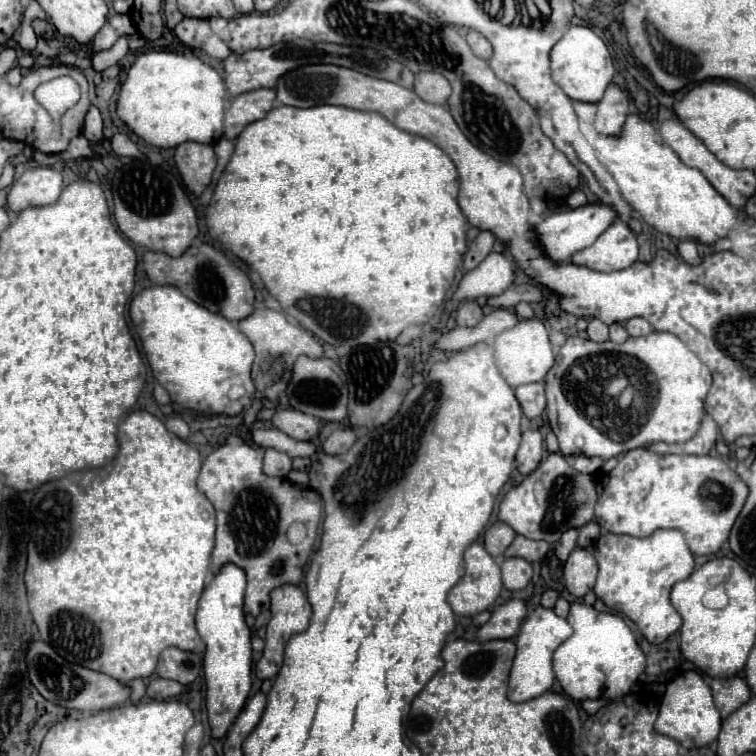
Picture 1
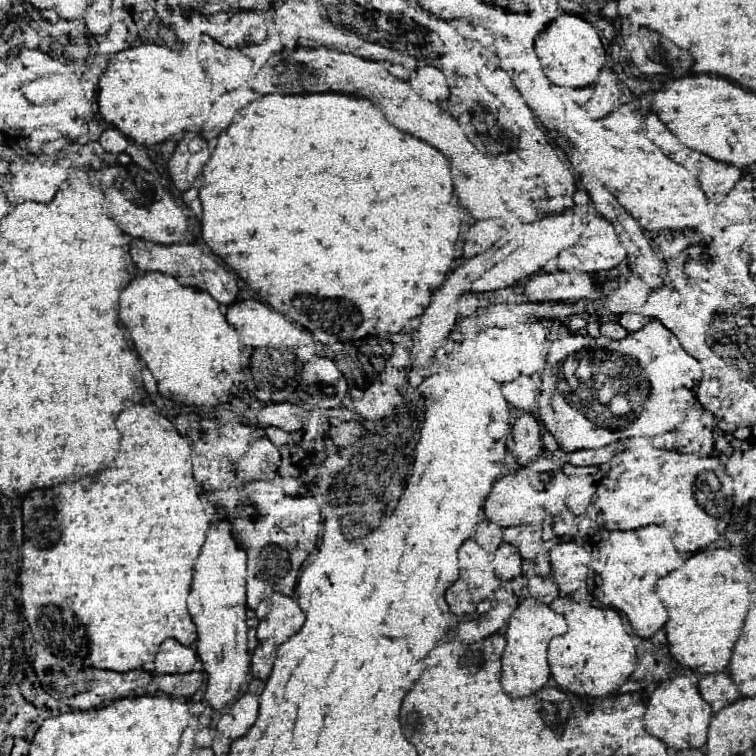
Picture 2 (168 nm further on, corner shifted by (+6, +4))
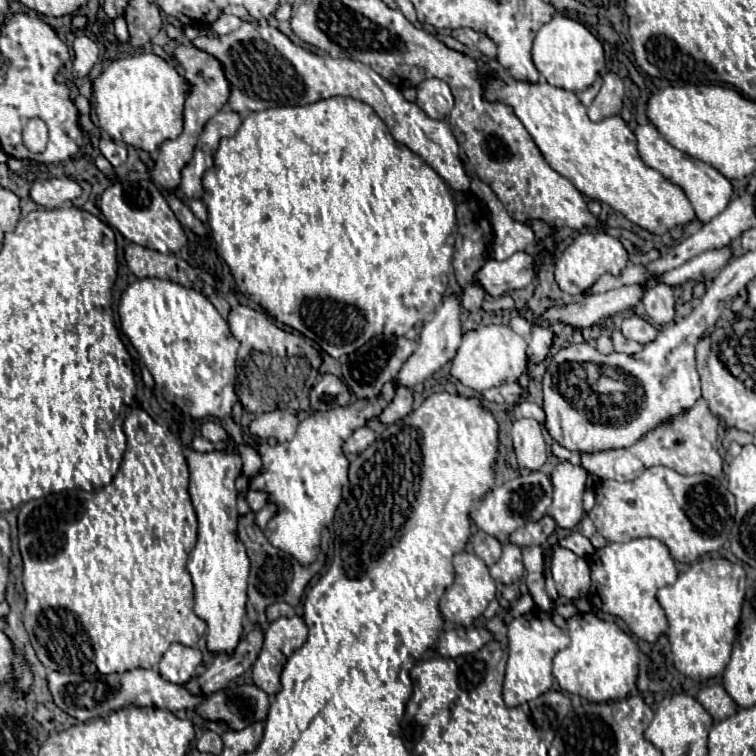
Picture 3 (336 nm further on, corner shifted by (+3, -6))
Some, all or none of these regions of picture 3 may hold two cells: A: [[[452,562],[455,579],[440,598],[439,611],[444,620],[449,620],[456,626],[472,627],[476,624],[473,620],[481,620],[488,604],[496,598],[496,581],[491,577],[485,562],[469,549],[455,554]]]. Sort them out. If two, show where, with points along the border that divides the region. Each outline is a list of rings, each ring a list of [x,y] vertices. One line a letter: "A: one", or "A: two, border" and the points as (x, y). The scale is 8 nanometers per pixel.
A: one

